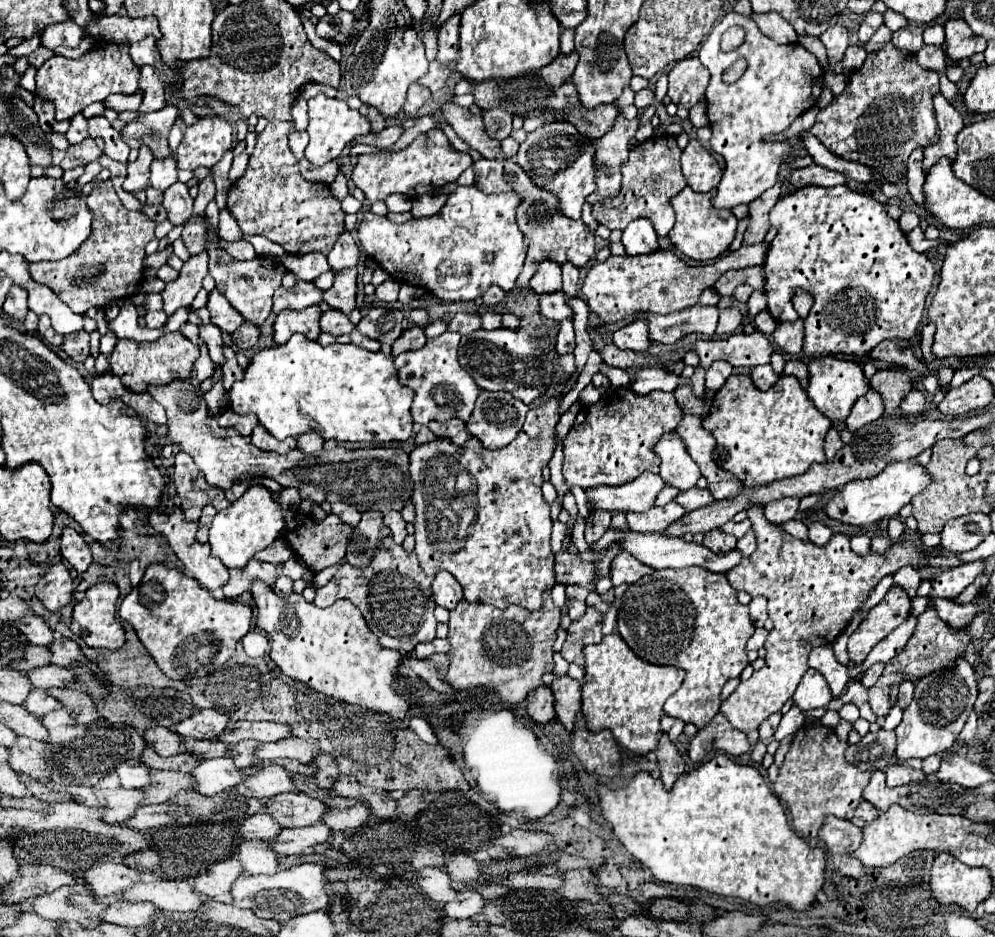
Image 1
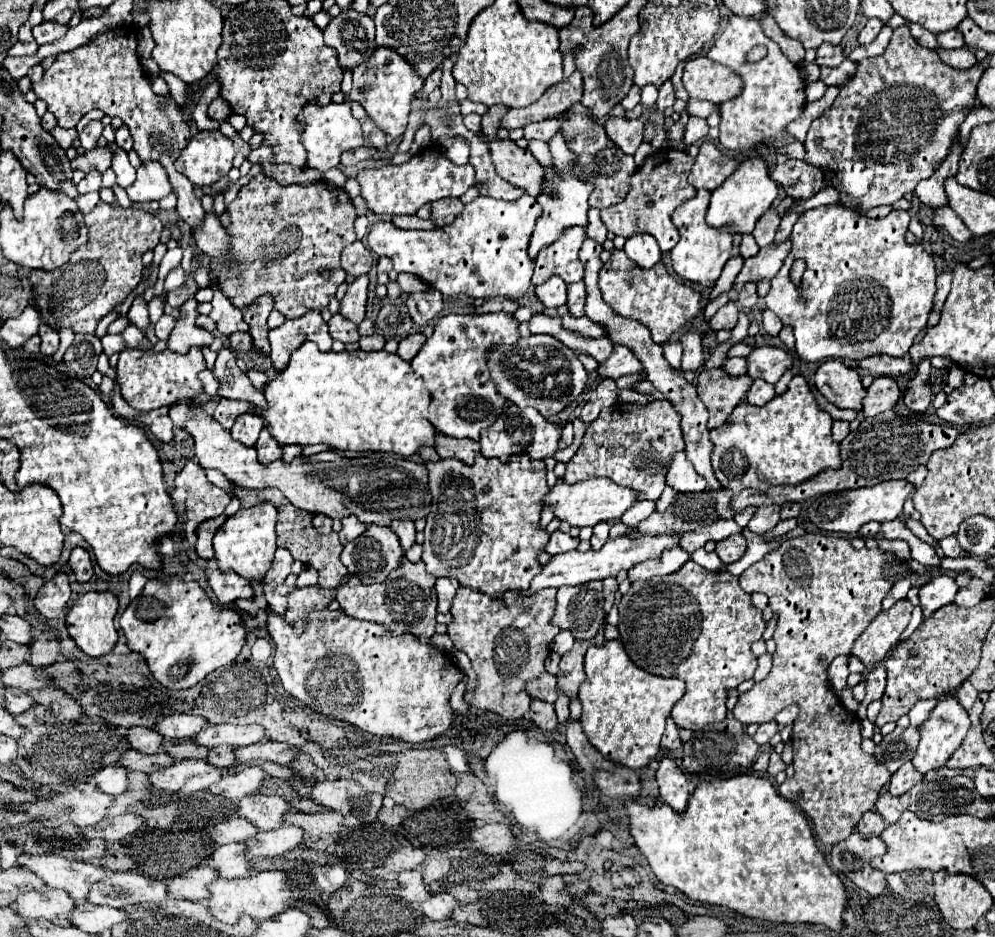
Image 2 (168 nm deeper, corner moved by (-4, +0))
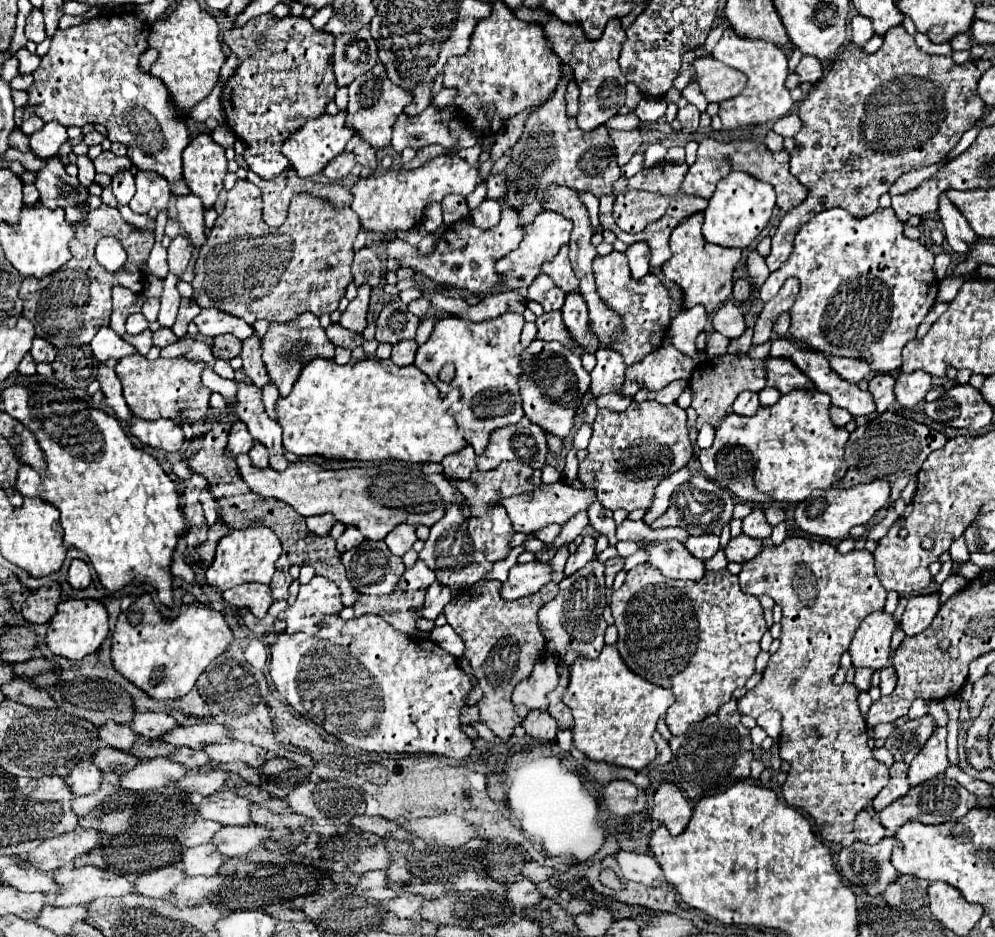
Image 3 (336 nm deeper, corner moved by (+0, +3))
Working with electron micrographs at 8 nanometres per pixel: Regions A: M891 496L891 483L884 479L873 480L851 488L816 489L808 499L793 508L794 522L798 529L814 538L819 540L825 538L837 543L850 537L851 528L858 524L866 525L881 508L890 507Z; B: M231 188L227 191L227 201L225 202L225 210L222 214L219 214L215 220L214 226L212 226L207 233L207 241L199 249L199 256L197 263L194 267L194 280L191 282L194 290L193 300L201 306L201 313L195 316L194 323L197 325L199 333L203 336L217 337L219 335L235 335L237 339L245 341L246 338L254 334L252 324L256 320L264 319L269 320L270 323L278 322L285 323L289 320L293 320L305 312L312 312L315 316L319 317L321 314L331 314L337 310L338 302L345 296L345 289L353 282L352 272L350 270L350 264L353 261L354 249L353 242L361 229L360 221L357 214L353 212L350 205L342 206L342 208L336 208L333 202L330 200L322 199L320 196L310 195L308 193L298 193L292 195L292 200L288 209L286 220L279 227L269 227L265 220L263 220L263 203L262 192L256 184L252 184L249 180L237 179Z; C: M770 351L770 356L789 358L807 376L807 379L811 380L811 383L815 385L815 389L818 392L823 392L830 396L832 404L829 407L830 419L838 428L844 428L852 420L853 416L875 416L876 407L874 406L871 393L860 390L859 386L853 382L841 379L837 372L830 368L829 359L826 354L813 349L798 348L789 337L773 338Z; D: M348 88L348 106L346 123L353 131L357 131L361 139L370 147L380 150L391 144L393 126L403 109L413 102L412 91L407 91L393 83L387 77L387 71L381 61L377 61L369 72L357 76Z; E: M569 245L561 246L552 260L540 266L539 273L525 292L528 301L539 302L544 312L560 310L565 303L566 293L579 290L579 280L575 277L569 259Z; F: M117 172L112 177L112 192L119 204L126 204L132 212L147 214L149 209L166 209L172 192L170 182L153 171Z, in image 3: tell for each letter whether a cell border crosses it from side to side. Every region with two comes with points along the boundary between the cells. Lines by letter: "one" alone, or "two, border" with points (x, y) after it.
A: one
B: two, border (202, 309), (214, 306), (229, 314), (240, 317), (251, 325)
C: two, border (831, 405), (843, 407), (852, 416)
D: one
E: two, border (542, 273), (544, 272), (558, 287), (566, 292)
F: two, border (134, 175), (133, 183), (135, 190), (128, 204)

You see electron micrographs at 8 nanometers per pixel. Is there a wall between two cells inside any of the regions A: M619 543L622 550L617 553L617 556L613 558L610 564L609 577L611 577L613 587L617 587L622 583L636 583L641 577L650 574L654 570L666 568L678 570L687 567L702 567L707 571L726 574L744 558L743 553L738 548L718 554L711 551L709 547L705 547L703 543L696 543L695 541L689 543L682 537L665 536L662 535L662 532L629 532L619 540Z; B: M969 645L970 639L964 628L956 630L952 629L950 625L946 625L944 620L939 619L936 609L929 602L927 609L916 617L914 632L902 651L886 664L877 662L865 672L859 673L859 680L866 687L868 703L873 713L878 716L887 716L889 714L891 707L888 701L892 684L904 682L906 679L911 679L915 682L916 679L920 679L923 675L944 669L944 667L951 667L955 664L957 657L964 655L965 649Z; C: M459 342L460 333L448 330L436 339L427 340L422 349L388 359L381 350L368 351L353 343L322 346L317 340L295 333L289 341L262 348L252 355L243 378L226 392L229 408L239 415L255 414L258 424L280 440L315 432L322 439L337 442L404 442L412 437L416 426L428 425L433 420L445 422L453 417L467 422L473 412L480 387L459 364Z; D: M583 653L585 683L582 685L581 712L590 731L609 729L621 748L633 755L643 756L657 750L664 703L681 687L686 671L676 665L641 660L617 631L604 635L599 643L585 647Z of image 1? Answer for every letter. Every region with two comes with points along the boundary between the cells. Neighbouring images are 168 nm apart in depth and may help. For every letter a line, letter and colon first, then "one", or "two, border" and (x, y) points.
A: two, border (622, 550), (628, 550), (640, 562), (654, 569)
B: two, border (886, 664), (876, 681), (866, 688)
C: two, border (392, 359), (396, 377), (402, 384), (413, 391), (409, 412), (415, 426)
D: one

